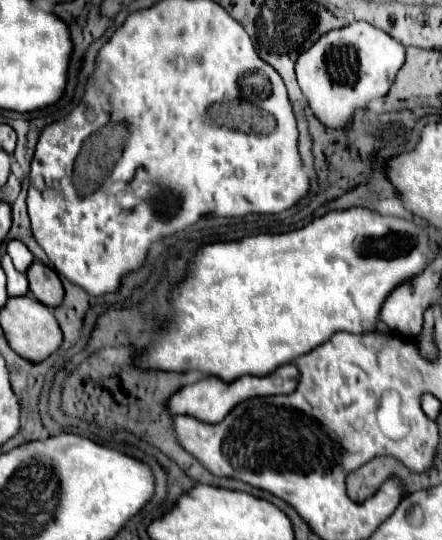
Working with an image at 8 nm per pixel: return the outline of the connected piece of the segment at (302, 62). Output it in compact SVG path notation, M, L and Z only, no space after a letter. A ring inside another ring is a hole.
M355 22L323 34L297 58L295 72L313 114L329 128L345 128L357 108L363 108L371 98L381 98L389 92L403 62L405 48L401 42L367 22Z

